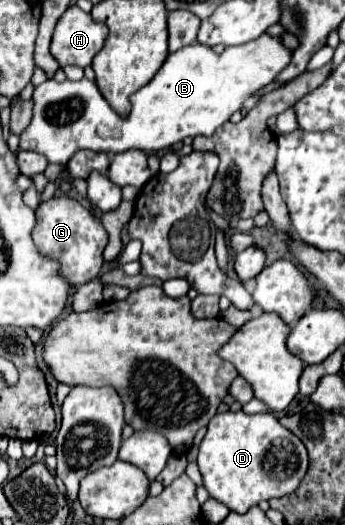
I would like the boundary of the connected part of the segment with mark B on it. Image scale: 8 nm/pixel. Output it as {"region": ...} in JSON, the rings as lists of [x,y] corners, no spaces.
{"region":[[[262,34],[260,38],[240,44],[240,46],[230,46],[222,54],[216,54],[212,48],[190,44],[178,52],[172,52],[162,68],[154,74],[154,78],[136,90],[130,96],[132,110],[126,116],[116,114],[112,106],[106,102],[106,98],[100,94],[98,86],[94,80],[88,80],[86,76],[78,82],[64,80],[46,80],[34,90],[36,96],[36,114],[32,116],[30,126],[22,132],[20,136],[20,150],[30,150],[44,154],[50,164],[60,164],[66,166],[68,160],[78,152],[78,150],[92,150],[92,152],[126,152],[130,148],[144,150],[144,152],[158,152],[172,148],[172,144],[182,142],[184,138],[194,138],[194,136],[210,136],[218,126],[228,122],[228,118],[242,108],[244,100],[250,98],[256,90],[264,88],[266,84],[272,82],[276,74],[280,74],[286,68],[286,62],[290,62],[290,50],[282,46],[280,38],[272,38],[268,34]]]}

